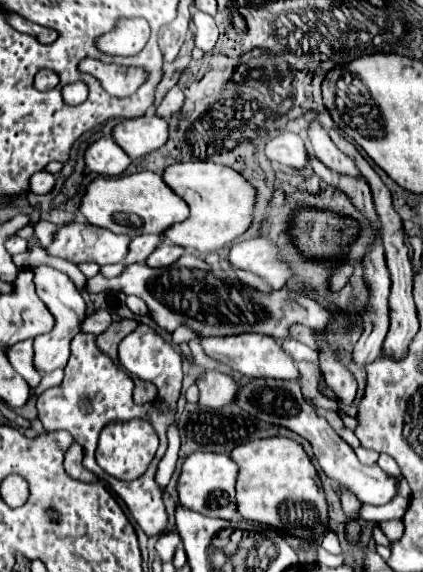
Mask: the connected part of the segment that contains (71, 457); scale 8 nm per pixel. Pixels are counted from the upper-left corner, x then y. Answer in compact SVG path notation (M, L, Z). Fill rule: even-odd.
M74 442L74 444L68 448L68 452L66 452L64 470L66 470L68 476L72 476L74 480L80 480L80 482L98 482L98 478L82 466L82 448L80 448L80 444L76 444L76 442Z

